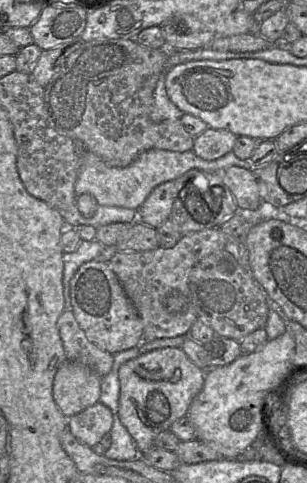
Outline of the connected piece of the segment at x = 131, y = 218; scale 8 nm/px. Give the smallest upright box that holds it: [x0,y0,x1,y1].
[59,141,254,228]

